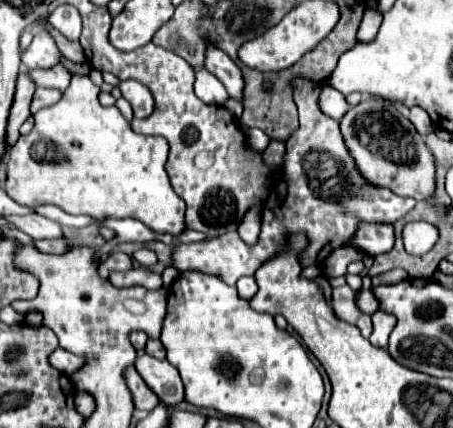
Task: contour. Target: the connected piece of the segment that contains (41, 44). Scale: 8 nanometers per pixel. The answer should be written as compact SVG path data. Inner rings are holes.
M40 30L28 50L22 54L22 64L30 70L34 68L52 68L62 58L52 34L48 30Z

